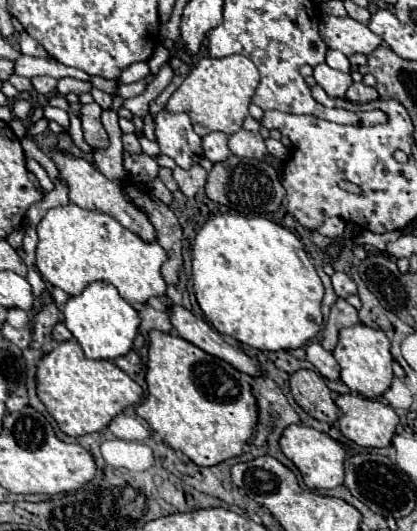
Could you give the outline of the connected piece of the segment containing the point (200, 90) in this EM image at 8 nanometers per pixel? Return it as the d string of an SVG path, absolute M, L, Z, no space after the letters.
M231 54L227 58L201 58L191 74L183 80L183 84L173 92L173 96L165 104L165 110L185 112L191 118L193 128L199 136L215 130L233 134L243 126L243 120L249 116L251 96L255 94L257 86L259 72L255 64L241 54Z

